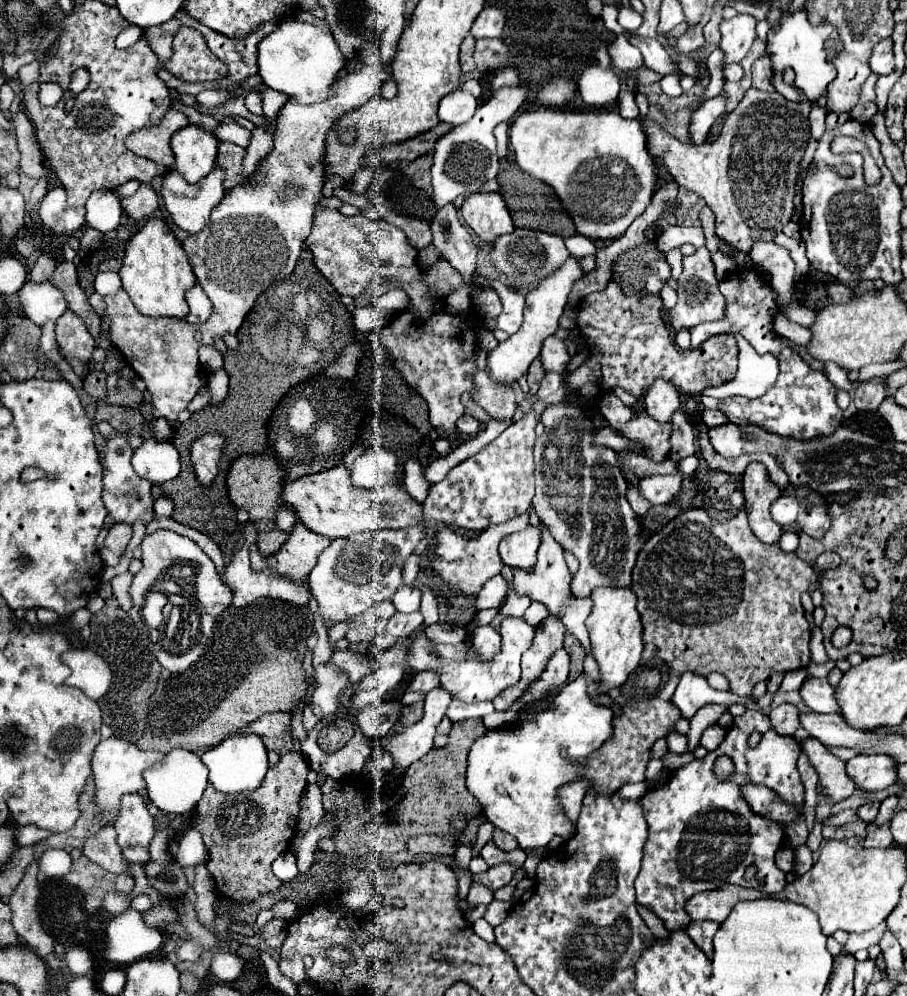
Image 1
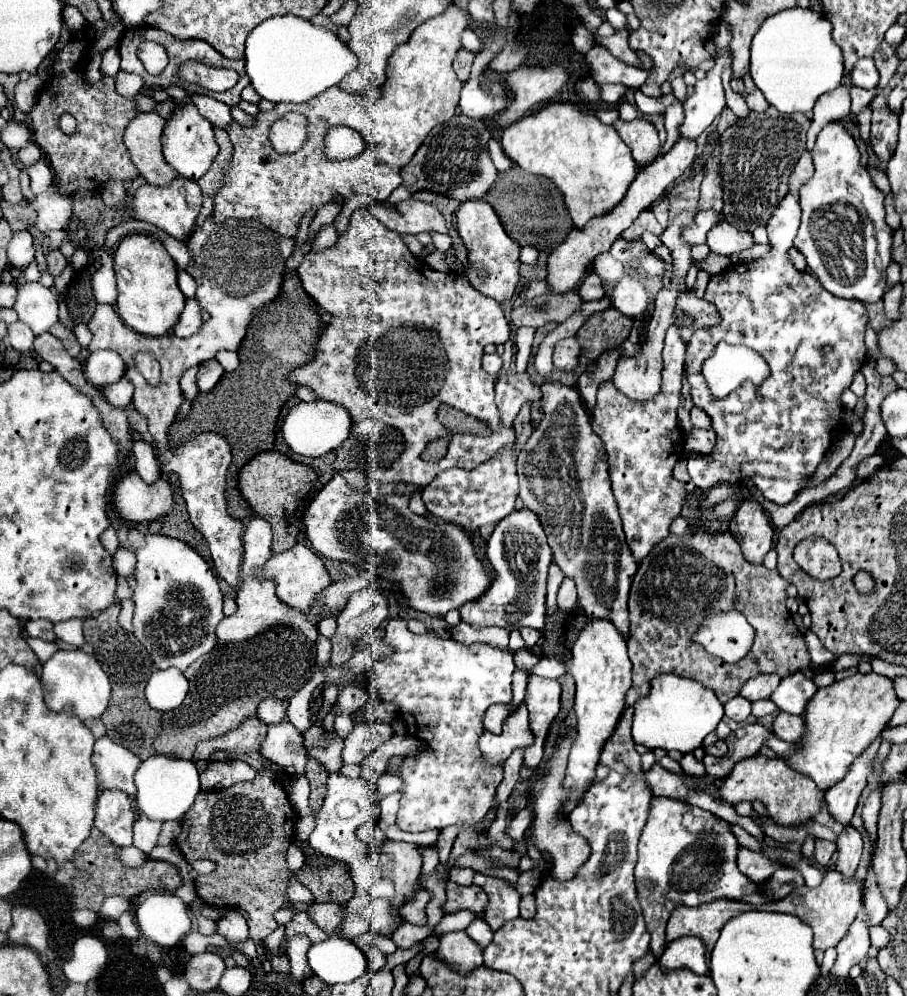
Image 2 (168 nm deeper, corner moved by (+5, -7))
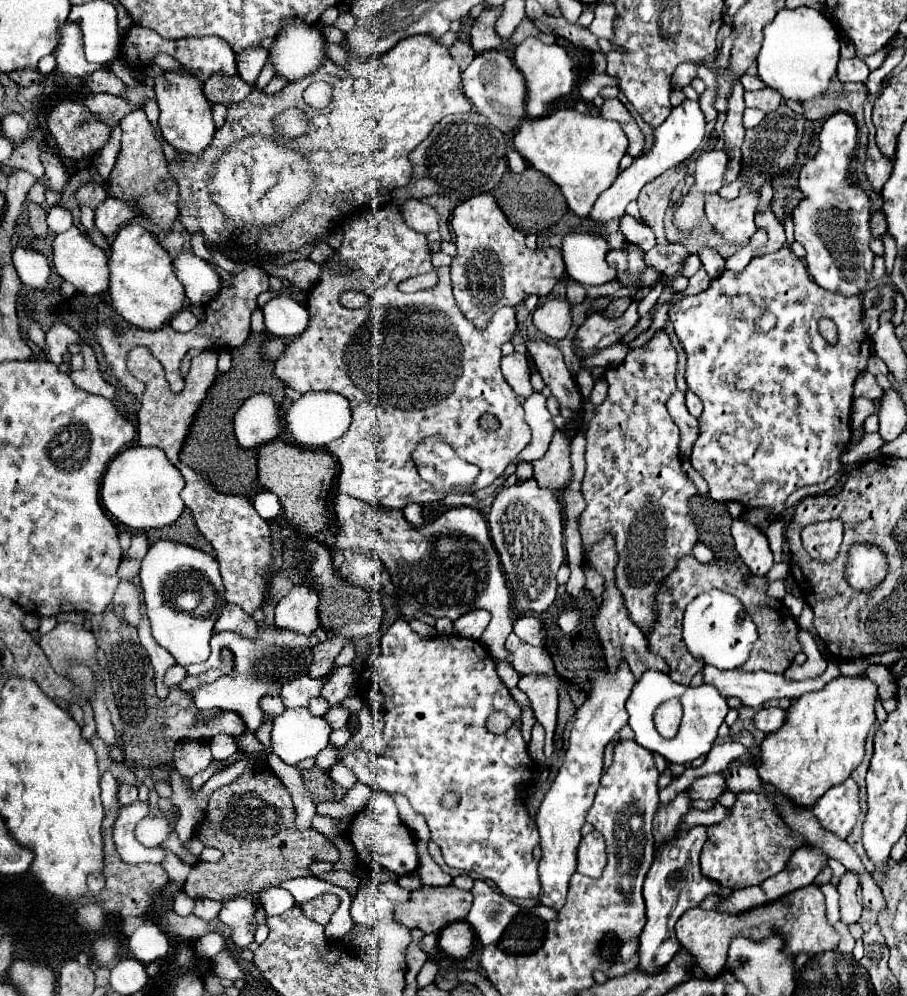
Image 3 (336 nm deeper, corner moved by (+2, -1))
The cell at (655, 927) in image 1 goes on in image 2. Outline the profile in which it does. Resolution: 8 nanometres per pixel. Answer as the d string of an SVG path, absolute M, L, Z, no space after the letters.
M645 956L637 960L633 964L633 972L635 978L637 979L637 977L643 975L643 973L645 973L645 971L647 971L647 969L649 969L649 967L651 967L651 965L653 965L655 962L657 962L657 958L654 956Z

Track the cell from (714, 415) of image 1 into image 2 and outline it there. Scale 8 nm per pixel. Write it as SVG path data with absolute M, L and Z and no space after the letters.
M693 409L693 411L691 411L691 421L693 421L693 425L699 427L699 429L709 429L709 427L711 427L711 419L709 419L707 413L701 411L701 409Z

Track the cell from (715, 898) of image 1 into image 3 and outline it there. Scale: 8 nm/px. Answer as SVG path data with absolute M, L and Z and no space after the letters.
M808 885L800 891L792 891L780 897L776 903L768 903L768 907L758 907L744 915L724 915L718 911L702 911L698 907L688 909L676 923L676 937L682 949L694 955L696 967L700 967L710 977L718 977L724 971L724 963L728 959L728 945L738 935L752 941L762 941L776 927L780 929L780 935L784 939L784 951L788 955L816 955L836 949L840 935L834 931L832 925L826 923L824 911L824 893L816 885Z

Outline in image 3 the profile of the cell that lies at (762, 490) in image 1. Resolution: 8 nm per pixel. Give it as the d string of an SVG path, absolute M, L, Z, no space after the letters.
M740 517L734 519L732 537L736 541L736 551L742 563L752 571L752 575L766 575L772 569L772 551L768 547L768 539L764 539L762 531Z

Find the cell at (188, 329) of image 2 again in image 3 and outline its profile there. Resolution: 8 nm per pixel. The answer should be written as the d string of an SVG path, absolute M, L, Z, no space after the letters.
M184 309L184 311L176 313L176 315L170 319L170 325L172 325L176 331L184 333L184 331L190 331L190 329L194 329L194 327L198 325L198 319L196 319L196 315L194 315L192 311Z

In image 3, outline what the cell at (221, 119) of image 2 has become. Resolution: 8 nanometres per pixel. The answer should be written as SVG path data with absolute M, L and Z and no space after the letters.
M158 53L158 55L154 57L154 65L158 65L158 67L164 69L164 71L168 71L168 69L176 71L176 69L180 69L180 63L176 63L176 59L172 59L170 55L164 55L164 53Z

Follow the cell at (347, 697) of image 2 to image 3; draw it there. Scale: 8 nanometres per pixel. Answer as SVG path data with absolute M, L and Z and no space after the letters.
M342 705L332 707L332 709L324 715L324 719L328 721L328 725L330 725L332 729L342 729L342 727L346 727L348 717L350 717L350 711L348 711L348 709L344 709Z

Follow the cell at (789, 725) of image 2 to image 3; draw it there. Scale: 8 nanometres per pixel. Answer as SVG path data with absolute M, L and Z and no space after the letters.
M762 707L762 709L758 709L756 715L754 715L754 725L756 725L756 729L760 729L762 733L772 733L772 731L776 731L776 729L782 725L784 715L786 715L784 709Z

